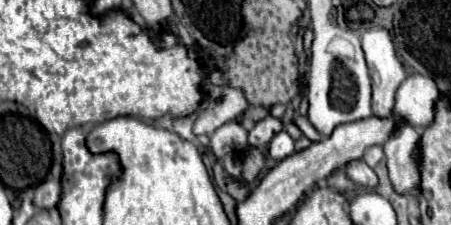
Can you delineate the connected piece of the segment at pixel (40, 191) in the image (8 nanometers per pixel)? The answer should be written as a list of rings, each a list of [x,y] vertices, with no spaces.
[[[56,175],[42,181],[36,189],[34,189],[34,205],[38,209],[52,209],[58,207],[60,203],[60,193],[62,193],[62,185],[60,185],[60,177]]]

